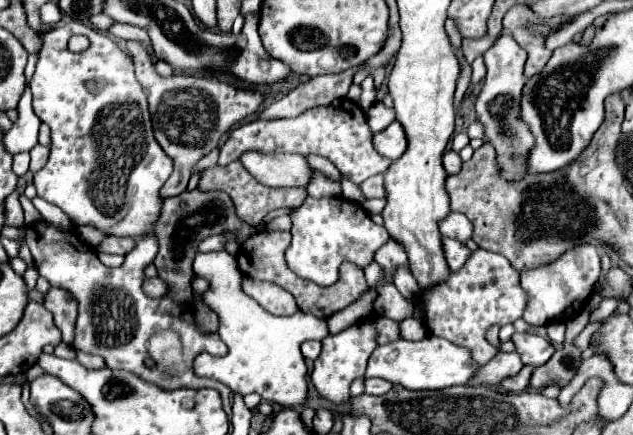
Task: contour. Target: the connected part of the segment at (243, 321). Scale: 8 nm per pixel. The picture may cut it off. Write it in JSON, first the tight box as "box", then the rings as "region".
{"box":[193,252,329,408],"region":[[[199,252],[195,256],[193,270],[197,276],[211,282],[209,292],[203,294],[203,302],[217,312],[217,334],[229,348],[229,352],[221,358],[207,352],[199,354],[194,360],[193,372],[201,378],[213,378],[227,384],[235,394],[247,396],[257,392],[269,402],[303,408],[307,398],[307,366],[299,346],[305,340],[329,336],[327,320],[301,310],[287,318],[269,314],[241,290],[241,270],[229,252]]]}

